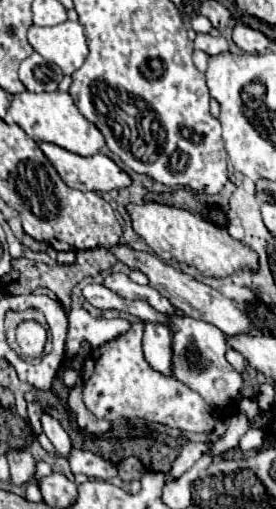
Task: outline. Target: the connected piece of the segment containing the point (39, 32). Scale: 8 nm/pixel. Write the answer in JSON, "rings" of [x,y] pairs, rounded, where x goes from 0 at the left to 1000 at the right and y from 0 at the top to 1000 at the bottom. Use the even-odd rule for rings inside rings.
{"rings":[[[232,41],[196,53],[116,49],[101,57],[109,88],[174,120],[196,120],[232,147],[261,147],[319,112],[304,57],[283,41]]]}

